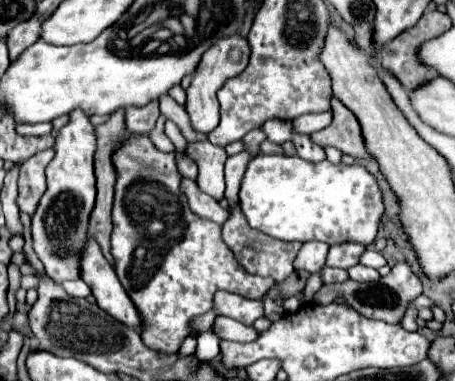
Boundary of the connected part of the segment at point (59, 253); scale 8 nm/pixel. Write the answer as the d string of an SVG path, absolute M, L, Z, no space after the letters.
M71 112L71 120L55 138L55 158L47 166L47 190L31 216L31 238L45 272L59 284L81 278L81 254L89 242L89 218L95 206L95 130L83 112Z

